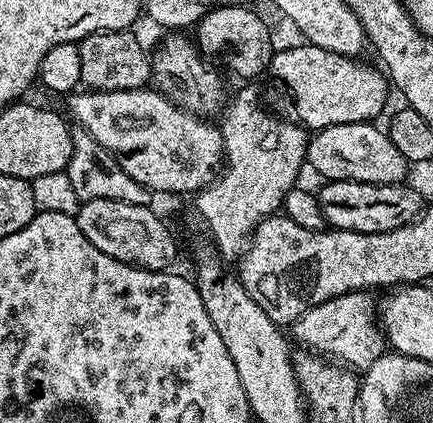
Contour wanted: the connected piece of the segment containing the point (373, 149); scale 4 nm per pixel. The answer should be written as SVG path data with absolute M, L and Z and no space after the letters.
M374 123L342 124L320 128L308 139L308 169L312 168L317 175L329 180L356 180L370 184L403 184L407 178L408 161L401 151L397 150L388 133L381 127L374 128Z

